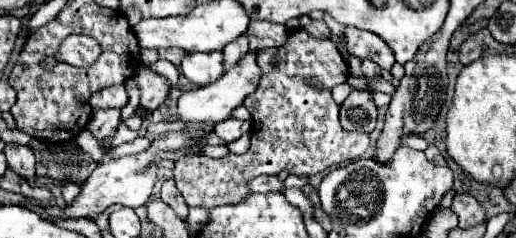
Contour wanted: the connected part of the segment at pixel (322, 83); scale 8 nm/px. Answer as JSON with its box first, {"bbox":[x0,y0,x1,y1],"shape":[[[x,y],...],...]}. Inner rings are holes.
{"bbox":[173,28,369,208],"shape":[[[297,28],[287,34],[287,42],[281,48],[259,50],[257,64],[261,66],[261,80],[257,84],[257,90],[249,94],[243,103],[253,116],[251,148],[243,156],[209,158],[205,154],[199,154],[199,156],[185,156],[175,162],[175,170],[173,170],[175,182],[189,206],[215,208],[223,204],[237,204],[249,194],[249,190],[245,190],[245,184],[255,176],[279,174],[281,170],[287,170],[289,174],[295,174],[295,176],[315,176],[341,162],[351,162],[361,158],[361,154],[369,146],[369,134],[347,132],[339,124],[339,106],[331,98],[331,88],[349,78],[349,66],[345,64],[337,46],[331,40],[313,38],[303,28]],[[273,58],[279,62],[279,68],[269,66]]]}

